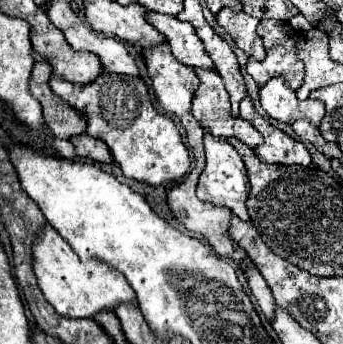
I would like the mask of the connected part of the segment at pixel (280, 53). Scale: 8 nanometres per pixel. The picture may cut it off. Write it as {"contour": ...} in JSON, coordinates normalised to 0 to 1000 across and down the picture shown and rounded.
{"contour":[[[761,61],[755,67],[755,102],[773,125],[778,166],[773,177],[738,177],[720,183],[720,212],[755,241],[778,241],[790,224],[831,224],[848,259],[872,259],[883,241],[883,183],[866,172],[860,125],[866,96],[843,78],[843,67],[808,67],[808,61]]]}

